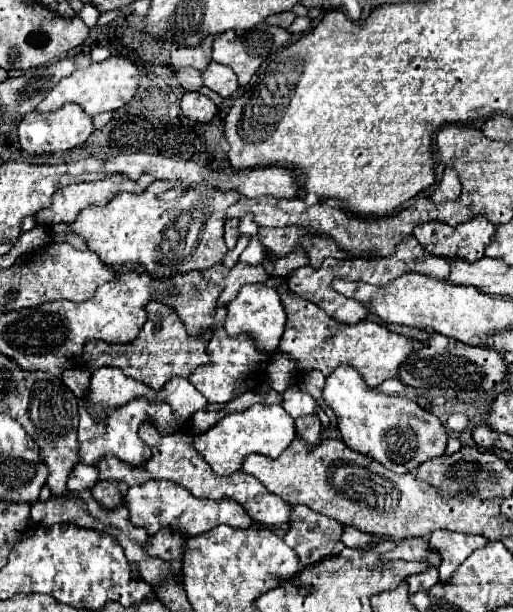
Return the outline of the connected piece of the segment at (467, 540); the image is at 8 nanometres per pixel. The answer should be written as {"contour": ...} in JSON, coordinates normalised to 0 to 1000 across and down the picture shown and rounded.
{"contour":[[[846,868],[838,874],[838,894],[862,907],[862,923],[854,926],[858,949],[869,953],[893,923],[924,900],[943,894],[951,884],[940,874],[881,871],[881,868]]]}

